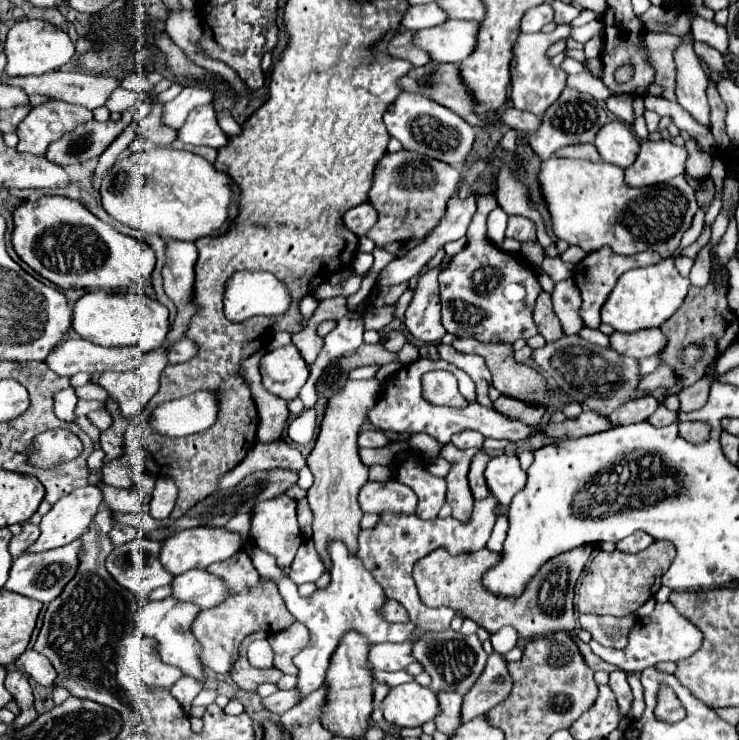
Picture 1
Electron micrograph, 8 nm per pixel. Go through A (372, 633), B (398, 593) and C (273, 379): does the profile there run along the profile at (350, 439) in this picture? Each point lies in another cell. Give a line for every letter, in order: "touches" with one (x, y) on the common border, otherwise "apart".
A: touches (329, 552)
B: touches (357, 542)
C: apart

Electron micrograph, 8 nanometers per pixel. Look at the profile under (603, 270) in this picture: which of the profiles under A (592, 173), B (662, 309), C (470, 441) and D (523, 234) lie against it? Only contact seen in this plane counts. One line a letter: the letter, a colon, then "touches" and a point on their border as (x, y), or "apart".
A: touches (625, 254)
B: touches (618, 279)
C: apart
D: apart

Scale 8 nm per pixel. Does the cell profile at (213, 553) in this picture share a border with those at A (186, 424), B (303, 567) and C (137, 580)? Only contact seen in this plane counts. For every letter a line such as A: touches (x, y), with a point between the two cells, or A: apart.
A: apart
B: apart
C: touches (162, 563)

